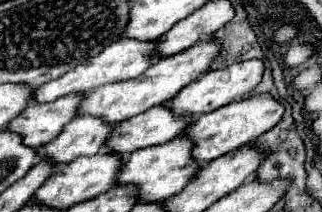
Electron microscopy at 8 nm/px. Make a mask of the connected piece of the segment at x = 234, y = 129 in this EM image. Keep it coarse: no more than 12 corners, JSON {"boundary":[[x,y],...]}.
{"boundary":[[255,94],[199,116],[185,134],[199,162],[251,144],[285,114]]}

